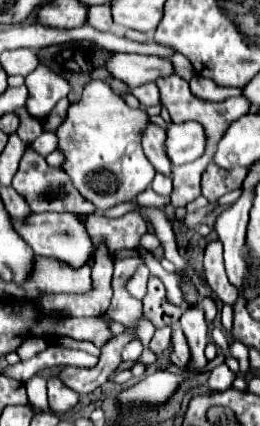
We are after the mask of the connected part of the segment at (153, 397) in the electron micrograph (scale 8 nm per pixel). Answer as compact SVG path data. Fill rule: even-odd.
M154 372L144 376L138 384L130 386L128 390L122 390L120 402L124 406L130 406L132 402L148 402L148 404L162 404L168 400L176 386L186 380L186 376L180 374L168 374L168 372Z

